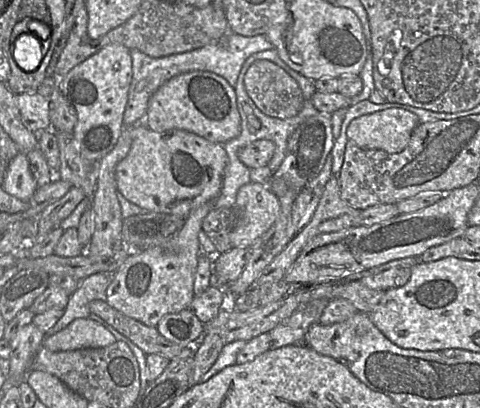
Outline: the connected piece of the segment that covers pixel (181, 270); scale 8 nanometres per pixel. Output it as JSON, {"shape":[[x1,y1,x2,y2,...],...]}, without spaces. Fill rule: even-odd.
{"shape":[[218,196,192,210,183,227,162,246,128,255,125,262,113,273,105,301,124,315,152,327,156,327,165,315,189,308,195,298,194,277,202,255,199,232,203,219,214,208,217,198]]}

